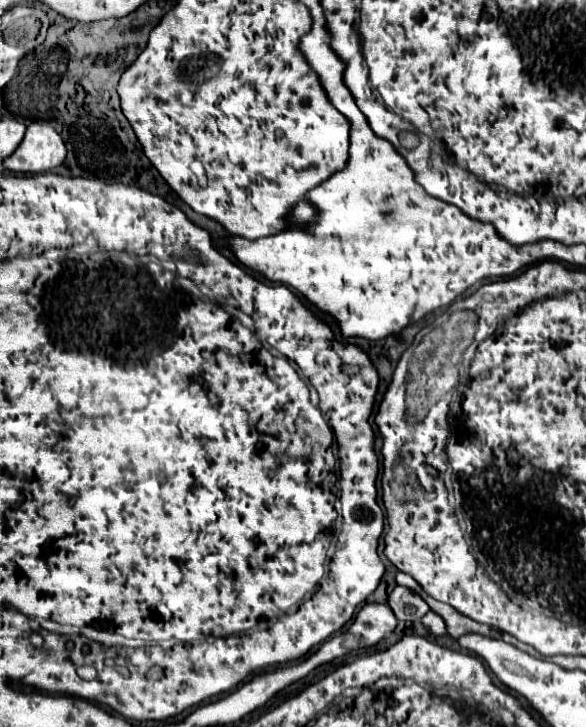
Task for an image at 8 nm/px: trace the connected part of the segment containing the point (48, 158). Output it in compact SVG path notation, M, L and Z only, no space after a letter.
M35 122L19 148L3 162L3 166L17 174L41 174L63 164L67 148L57 130L45 122Z

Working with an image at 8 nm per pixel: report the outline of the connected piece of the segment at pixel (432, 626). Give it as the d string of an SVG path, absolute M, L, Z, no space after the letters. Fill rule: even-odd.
M427 612L427 614L423 616L421 622L423 622L423 624L431 630L431 634L435 634L435 636L443 636L443 634L447 634L445 620L439 618L439 614L435 614L435 612Z

